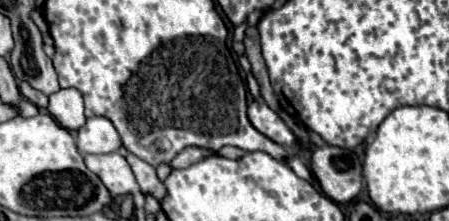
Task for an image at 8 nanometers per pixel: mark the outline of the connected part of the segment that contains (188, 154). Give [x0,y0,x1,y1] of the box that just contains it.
[169,148,217,168]

